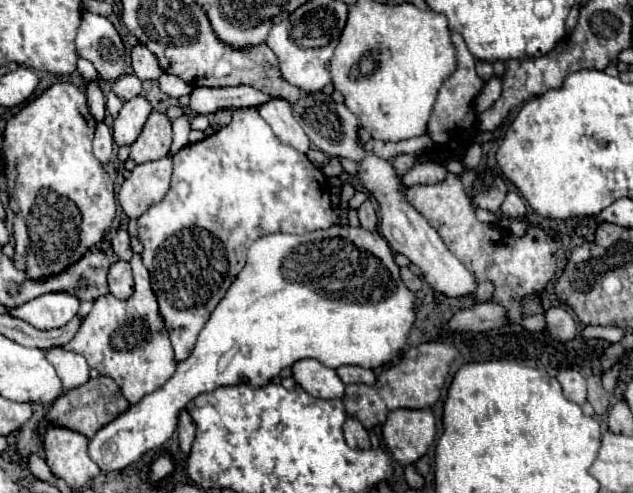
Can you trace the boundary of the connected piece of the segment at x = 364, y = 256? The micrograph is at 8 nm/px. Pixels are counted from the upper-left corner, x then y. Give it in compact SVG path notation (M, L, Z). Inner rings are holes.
M334 225L330 229L304 235L274 233L260 237L248 249L248 261L244 269L238 273L224 299L216 305L204 329L200 331L192 355L176 367L176 373L160 391L146 395L142 401L118 415L118 419L104 425L90 439L90 459L102 471L124 469L136 463L144 453L162 447L172 437L176 431L178 413L196 395L214 391L222 385L244 383L248 387L262 387L298 359L312 357L330 369L338 369L342 365L374 369L394 361L400 355L416 319L414 293L402 285L398 271L400 267L394 263L394 255L384 237L362 227Z

